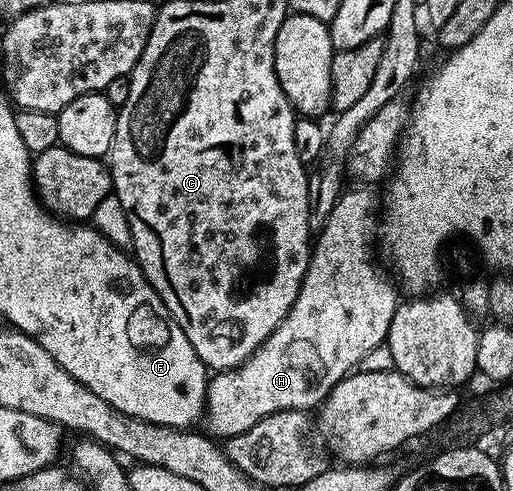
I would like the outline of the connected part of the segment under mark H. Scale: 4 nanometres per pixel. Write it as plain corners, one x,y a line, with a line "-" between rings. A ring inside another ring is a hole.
344,190
337,205
333,205
333,213
329,213
327,222
314,236
311,260
297,293
297,301
293,301
281,325
269,333
265,342
241,366
210,376
205,408
208,436
226,441
245,433
245,429
253,429
257,421
278,411
310,412
318,408
329,392
358,368
367,353
386,344
389,325
393,321
393,313
399,308
401,296
395,292
392,276
387,276
375,264
375,251
371,248
371,231
373,235
377,227
377,203
375,207
375,195
371,192
374,190
359,190
363,191

